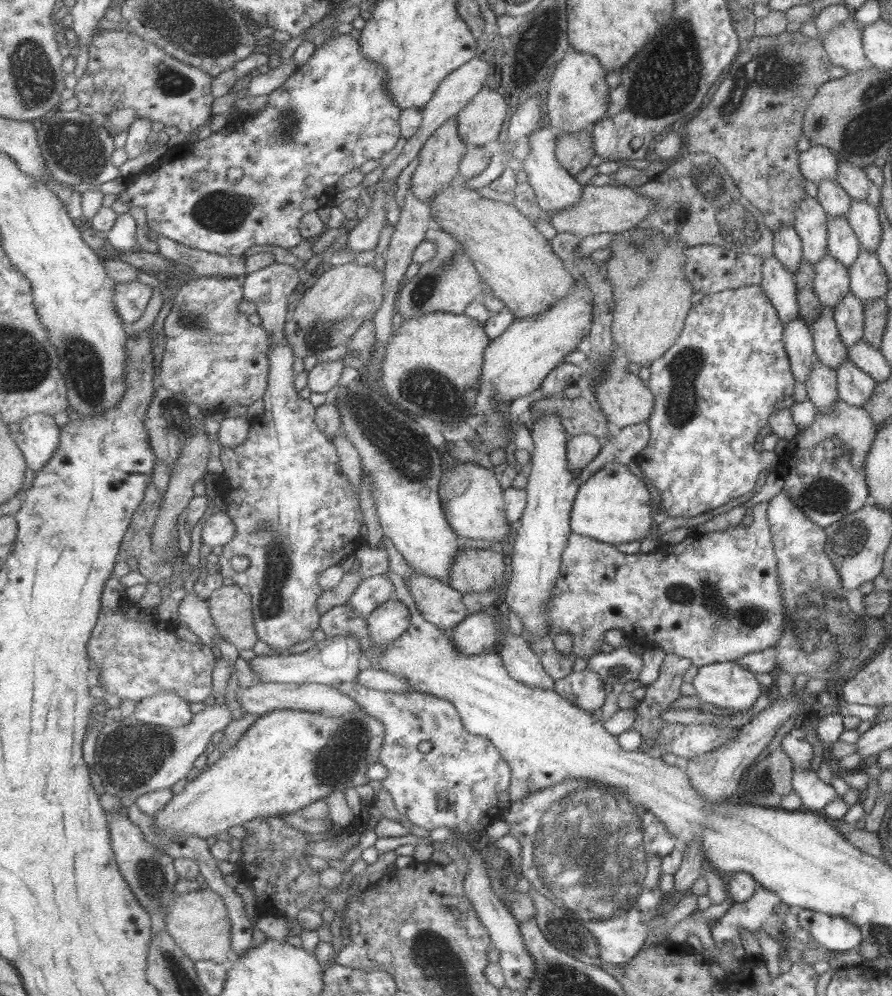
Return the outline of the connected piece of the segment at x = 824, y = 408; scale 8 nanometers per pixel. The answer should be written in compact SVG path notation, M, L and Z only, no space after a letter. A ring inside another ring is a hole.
M816 359L814 367L805 382L807 398L818 411L828 413L832 411L832 405L838 401L837 370L818 362Z

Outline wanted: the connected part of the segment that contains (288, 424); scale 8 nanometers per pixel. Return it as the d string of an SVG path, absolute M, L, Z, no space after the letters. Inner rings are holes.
M291 259L285 264L281 264L279 260L268 266L268 268L258 270L258 272L254 272L254 274L247 275L243 278L246 299L258 304L258 313L263 318L263 325L270 330L270 334L274 334L274 350L273 354L271 354L273 358L273 370L270 373L269 392L266 393L264 398L266 411L260 415L260 418L256 416L256 422L254 422L254 428L251 430L250 438L248 438L246 442L238 445L238 447L224 447L221 453L222 464L226 470L224 473L226 482L224 482L222 492L228 494L229 500L231 501L227 512L232 516L238 531L234 539L232 539L232 542L225 547L219 564L219 572L224 577L230 577L235 581L235 584L243 586L245 590L248 590L248 592L253 595L255 618L257 619L257 632L262 641L266 642L270 647L277 649L277 654L288 654L291 646L300 644L300 642L304 642L304 640L310 640L310 638L313 638L314 632L316 632L318 628L321 628L323 616L321 614L320 600L322 595L326 592L326 588L322 586L321 582L322 573L332 568L332 566L339 565L342 560L347 559L349 556L357 555L357 551L361 549L364 542L362 526L366 525L365 511L363 510L361 500L359 500L359 496L354 492L354 486L352 486L350 478L344 474L342 466L340 466L338 448L336 448L333 438L330 438L330 434L326 434L326 432L318 426L318 408L312 404L309 398L304 398L301 392L296 390L296 378L298 378L298 375L296 375L296 370L294 370L294 364L296 364L297 354L294 353L294 347L289 344L286 330L296 300L302 292L302 278L300 278L300 272L298 272L298 270L299 268ZM234 556L248 557L251 561L250 568L245 572L236 572L234 566L232 566Z

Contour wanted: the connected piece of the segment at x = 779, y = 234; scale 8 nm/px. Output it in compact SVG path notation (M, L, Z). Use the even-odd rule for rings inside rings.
M792 225L774 231L774 254L784 269L796 274L803 258L800 235Z

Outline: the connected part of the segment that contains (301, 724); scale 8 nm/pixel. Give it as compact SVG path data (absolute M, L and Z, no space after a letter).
M292 708L275 710L273 713L262 716L262 718L254 723L254 726L246 732L236 748L222 753L222 757L217 763L210 767L206 767L199 777L190 781L181 793L175 795L164 810L153 816L157 830L162 832L167 840L174 840L176 836L180 838L182 834L184 834L184 836L202 836L202 838L214 840L214 838L218 836L218 834L222 834L222 832L230 833L230 828L242 826L246 824L246 822L258 818L296 814L296 812L300 812L300 810L303 811L311 804L314 804L314 802L328 798L328 796L330 796L332 792L336 792L336 790L346 792L348 788L356 788L356 786L360 786L360 784L371 784L372 780L368 777L368 770L370 770L370 766L373 764L381 762L382 753L385 750L386 739L387 726L385 722L382 722L381 719L376 718L376 716L368 713L364 709L358 710L358 712L344 714L344 716L330 716L328 714L320 714L320 712L308 710L292 710Z

